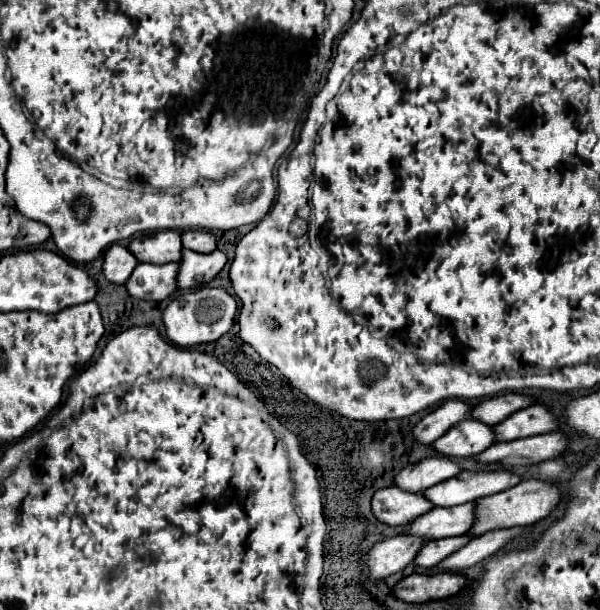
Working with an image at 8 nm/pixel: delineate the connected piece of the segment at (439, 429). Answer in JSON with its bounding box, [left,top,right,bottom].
[413,400,473,444]

